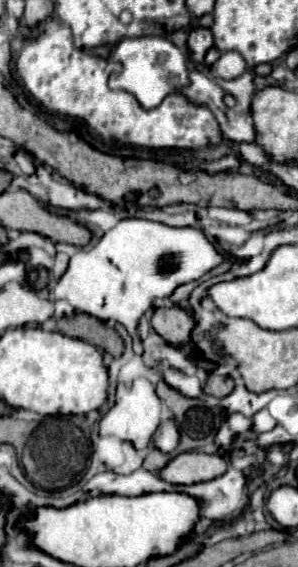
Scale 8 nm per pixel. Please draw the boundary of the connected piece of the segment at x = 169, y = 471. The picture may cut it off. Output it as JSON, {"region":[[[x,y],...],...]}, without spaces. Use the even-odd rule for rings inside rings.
{"region":[[[185,452],[175,456],[165,468],[159,470],[159,476],[169,484],[197,484],[209,482],[227,472],[227,462],[219,454],[203,452]]]}

